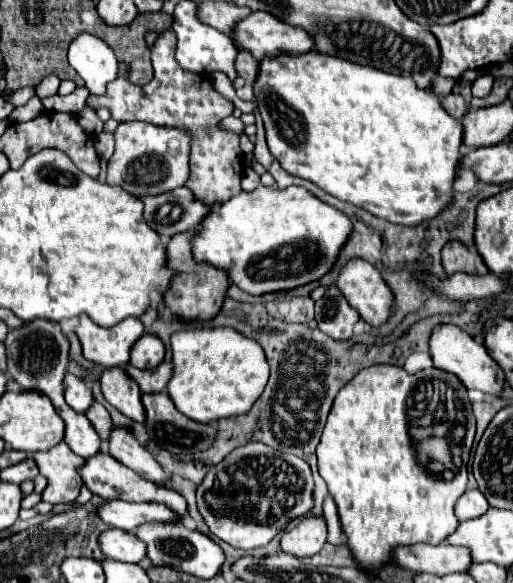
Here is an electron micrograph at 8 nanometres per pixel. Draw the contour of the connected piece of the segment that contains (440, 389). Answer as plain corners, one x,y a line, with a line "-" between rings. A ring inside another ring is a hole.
381,363
371,365
367,369
361,369
335,397
333,407
329,411
321,441
317,445
317,459
319,459
319,473
325,479
329,493
333,495
337,507
339,507
339,519
341,527
349,537
349,547
353,549
355,559
365,567
381,567
383,563
389,563
389,553
397,545
415,545
415,543
429,543
439,545
443,539
453,533
459,525
453,505
455,501
465,493
467,489
467,459
475,437
475,415
471,411
471,401
467,397
467,389
463,389
463,383
459,377
453,377
453,373
443,373
437,367
423,369
415,375
409,375
403,367
-
411,393
419,393
423,397
449,397
443,393
457,393
453,397
459,397
465,407
465,441
461,451
461,467
453,475
453,479
443,479
433,473
429,473
425,467
417,461
417,451
413,449
413,441
409,435
409,421
407,421
407,397

